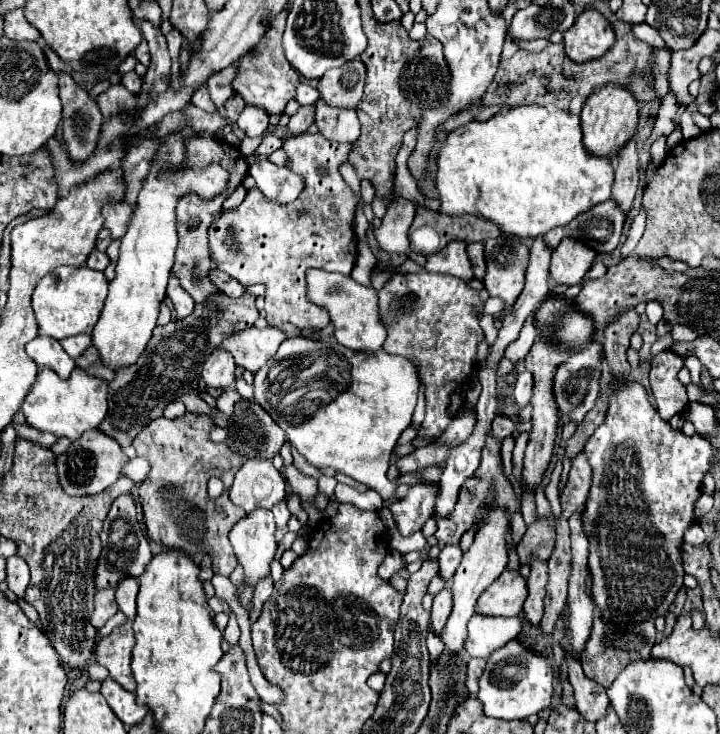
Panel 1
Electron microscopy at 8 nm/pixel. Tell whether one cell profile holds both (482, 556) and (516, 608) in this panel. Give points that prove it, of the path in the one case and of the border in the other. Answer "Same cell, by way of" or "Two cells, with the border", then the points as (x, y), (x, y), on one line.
Two cells, with the border (475, 613), (475, 605), (478, 598), (506, 569)

